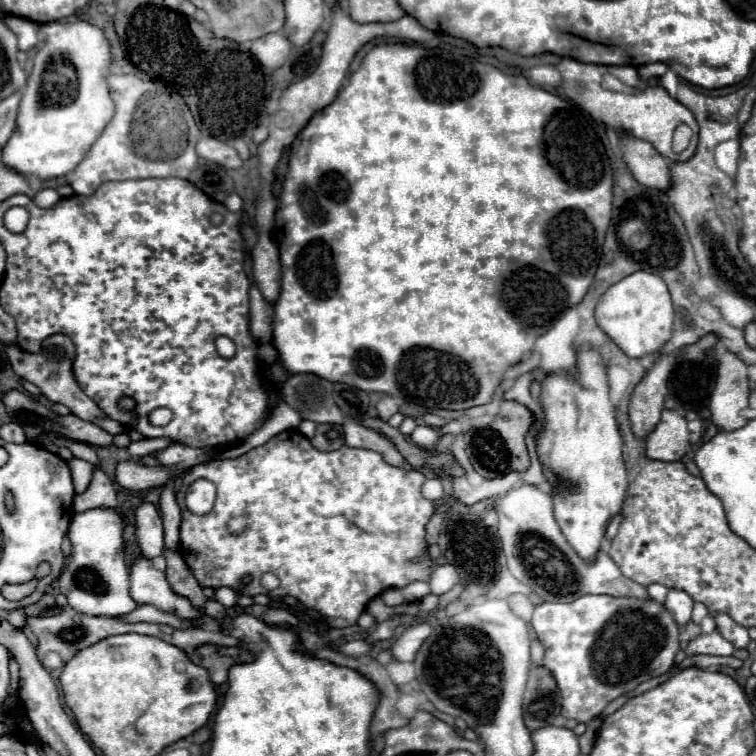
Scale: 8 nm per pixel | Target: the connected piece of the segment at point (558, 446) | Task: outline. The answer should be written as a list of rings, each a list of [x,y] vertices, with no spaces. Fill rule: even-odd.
[[[581,350],[577,354],[577,364],[579,364],[579,378],[575,382],[567,382],[563,376],[557,376],[557,374],[551,374],[543,380],[541,404],[545,408],[545,428],[537,436],[537,450],[539,450],[539,460],[543,464],[545,476],[555,486],[553,490],[555,518],[567,542],[577,552],[577,556],[591,564],[601,552],[607,524],[615,514],[619,514],[623,506],[629,480],[623,464],[623,440],[621,440],[621,432],[617,428],[617,416],[615,416],[617,408],[609,400],[605,362],[597,350]]]

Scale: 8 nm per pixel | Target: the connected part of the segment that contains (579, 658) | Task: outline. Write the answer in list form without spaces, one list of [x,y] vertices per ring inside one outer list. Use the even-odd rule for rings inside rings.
[[[581,596],[575,602],[543,602],[535,608],[531,624],[545,646],[543,664],[551,668],[563,696],[561,714],[577,722],[589,722],[615,700],[631,692],[637,684],[669,672],[679,652],[679,624],[673,614],[651,598],[615,598],[615,596]]]

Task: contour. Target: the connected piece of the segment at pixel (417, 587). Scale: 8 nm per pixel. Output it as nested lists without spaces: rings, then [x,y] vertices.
[[[411,582],[405,588],[401,588],[405,602],[419,602],[423,596],[429,594],[429,584],[427,582]]]

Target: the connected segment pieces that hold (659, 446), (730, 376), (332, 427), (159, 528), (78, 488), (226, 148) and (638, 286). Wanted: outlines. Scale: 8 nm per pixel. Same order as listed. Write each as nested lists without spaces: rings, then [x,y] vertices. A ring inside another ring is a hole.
[[[663,410],[661,422],[647,436],[647,458],[649,460],[681,460],[689,446],[687,420],[675,410]]]
[[[713,352],[719,360],[717,384],[711,394],[711,422],[721,432],[731,432],[743,428],[749,418],[743,416],[743,410],[749,408],[749,380],[747,366],[731,352]]]
[[[319,424],[311,444],[317,450],[337,450],[337,448],[341,448],[345,444],[343,426],[339,426],[339,424]]]
[[[141,504],[135,512],[135,522],[137,522],[137,540],[139,548],[145,558],[155,558],[165,552],[165,534],[163,534],[163,524],[157,514],[157,508],[153,504]]]
[[[73,458],[67,462],[69,468],[71,468],[71,476],[73,476],[73,486],[75,486],[75,492],[81,494],[89,482],[91,482],[91,474],[93,474],[93,466],[85,460],[79,460],[79,458]]]
[[[209,136],[209,138],[201,138],[197,142],[197,154],[205,160],[211,160],[223,168],[239,168],[243,164],[243,160],[239,158],[237,150],[231,148],[229,144]]]
[[[637,270],[623,280],[615,282],[597,302],[595,308],[597,326],[629,356],[641,358],[651,352],[661,352],[671,338],[673,306],[671,296],[663,280],[651,272]]]

